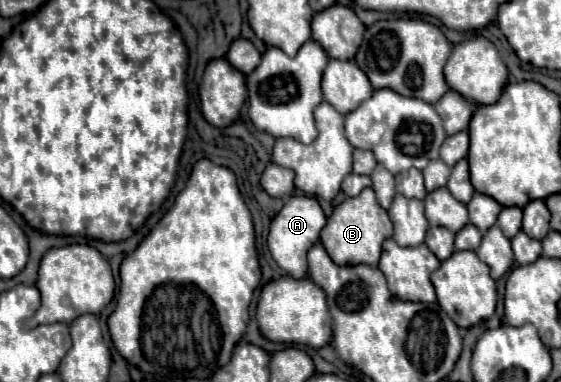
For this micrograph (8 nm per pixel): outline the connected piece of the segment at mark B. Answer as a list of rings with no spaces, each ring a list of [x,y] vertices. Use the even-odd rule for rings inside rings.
[[[364,188],[358,196],[346,198],[342,204],[338,204],[324,230],[320,232],[320,240],[326,252],[338,266],[376,266],[380,260],[382,242],[388,236],[392,236],[392,222],[388,218],[388,212],[376,202],[376,194],[372,192],[372,188]]]

